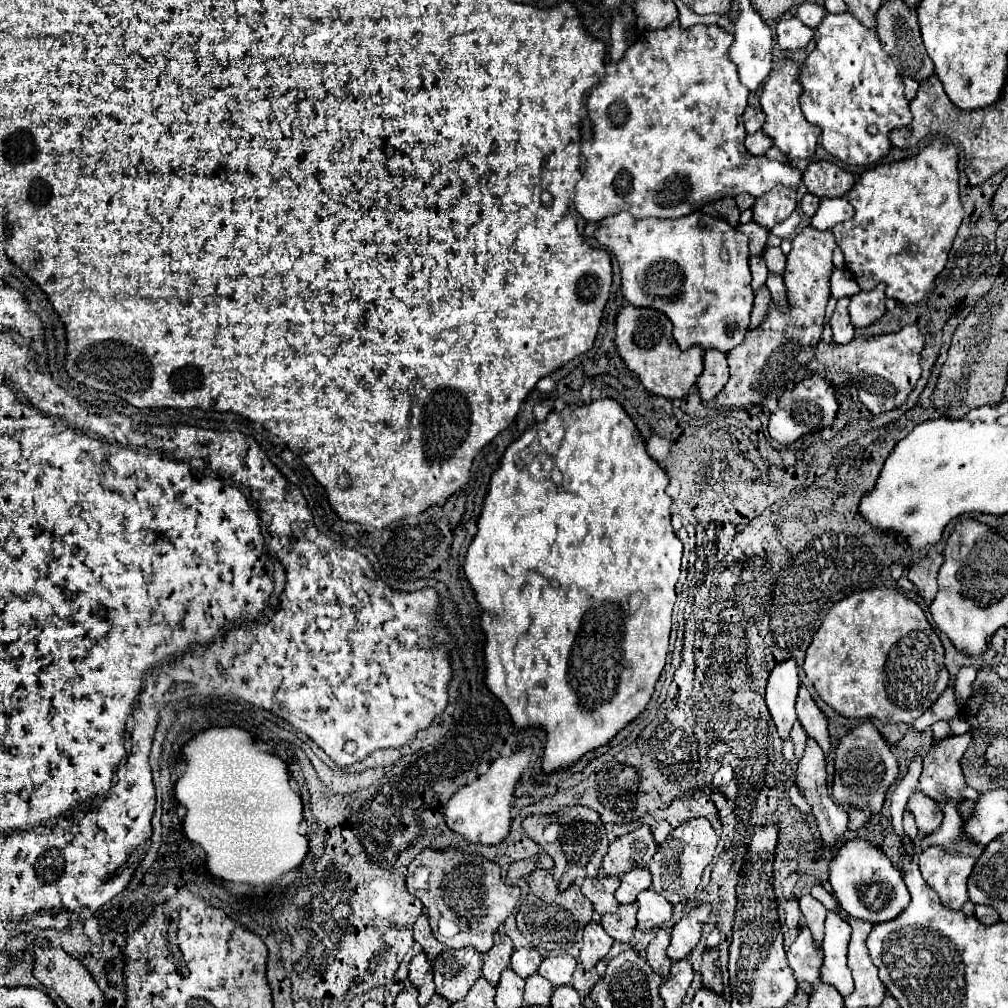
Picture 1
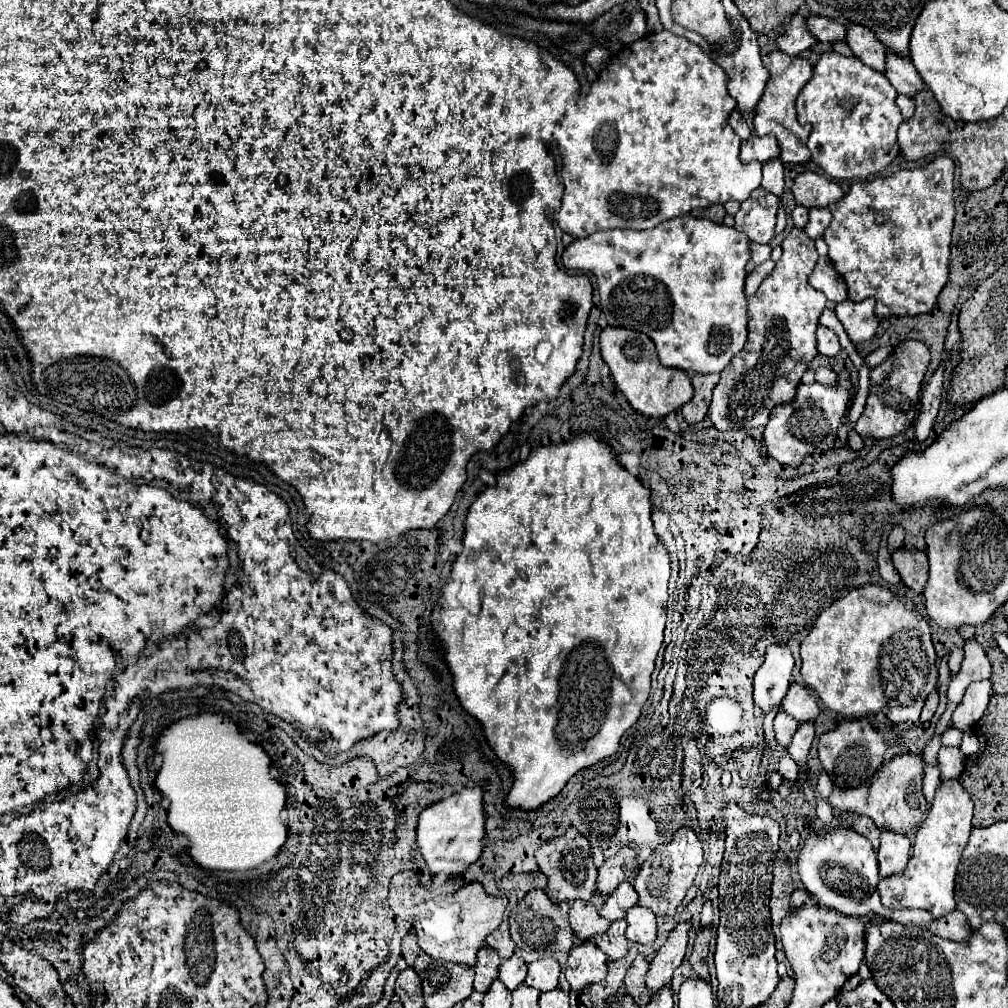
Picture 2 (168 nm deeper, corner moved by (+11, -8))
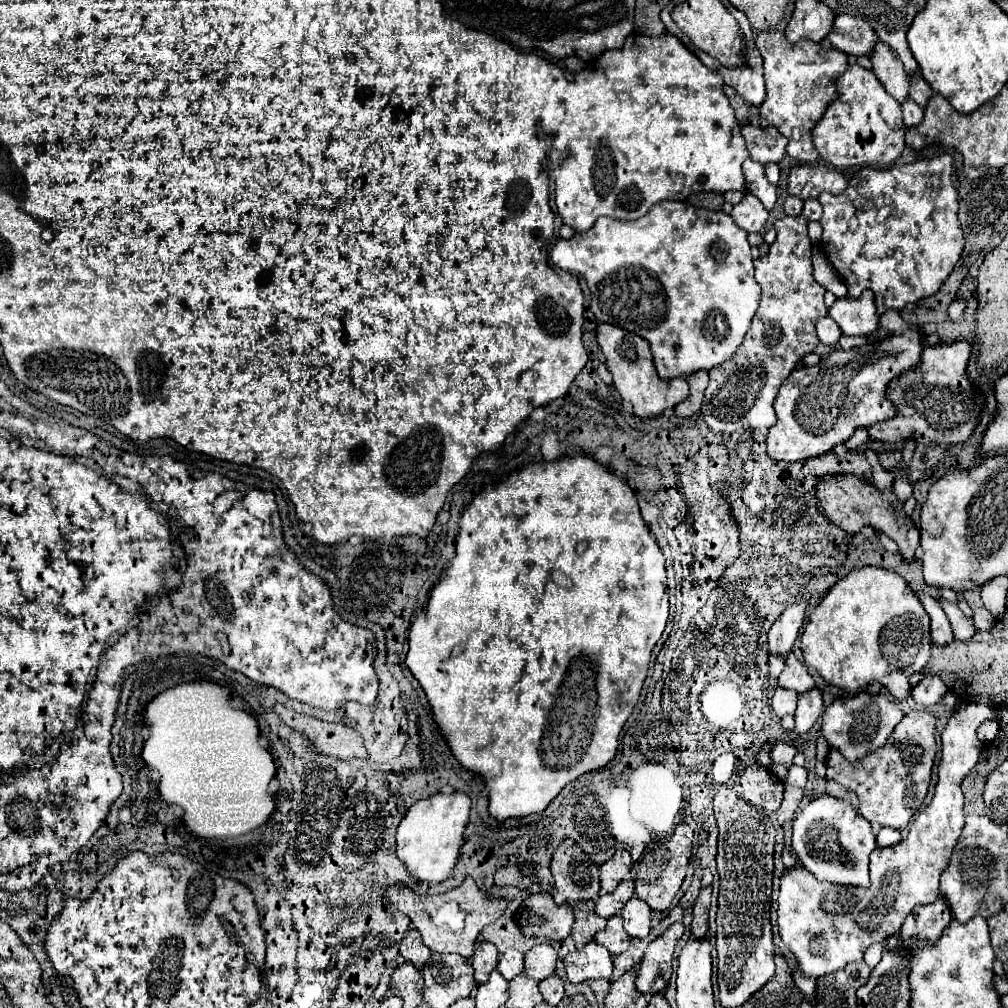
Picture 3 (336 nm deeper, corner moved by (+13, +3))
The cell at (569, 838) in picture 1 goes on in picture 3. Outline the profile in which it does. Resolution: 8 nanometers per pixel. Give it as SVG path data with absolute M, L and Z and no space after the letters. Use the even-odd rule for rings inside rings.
M564 839L552 855L550 871L554 875L552 897L558 905L580 899L596 899L600 891L598 867L572 839Z

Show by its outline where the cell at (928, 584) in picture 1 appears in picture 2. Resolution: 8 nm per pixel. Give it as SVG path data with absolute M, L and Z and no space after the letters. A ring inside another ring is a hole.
M898 548L892 554L894 566L902 576L902 582L914 592L922 594L924 584L928 580L928 558L926 552L912 552L908 548Z

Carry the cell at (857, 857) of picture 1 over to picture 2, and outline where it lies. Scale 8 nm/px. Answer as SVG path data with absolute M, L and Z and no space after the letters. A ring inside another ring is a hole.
M832 826L822 832L812 830L800 848L796 864L804 888L812 896L816 896L818 904L848 916L864 916L868 912L874 912L880 918L892 916L880 902L880 894L878 894L880 874L878 874L876 852L872 850L870 840L854 832L852 828Z

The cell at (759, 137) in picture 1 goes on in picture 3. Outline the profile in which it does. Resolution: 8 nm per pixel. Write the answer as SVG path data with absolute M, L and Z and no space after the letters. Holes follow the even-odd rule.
M744 125L742 137L746 141L746 149L748 149L750 157L762 165L766 165L770 161L778 163L786 155L788 139L772 125L768 125L768 127Z

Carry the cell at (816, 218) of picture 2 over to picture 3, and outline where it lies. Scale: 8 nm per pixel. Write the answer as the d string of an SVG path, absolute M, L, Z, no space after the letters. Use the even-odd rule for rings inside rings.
M806 199L802 215L808 221L820 221L820 217L822 217L822 205L820 205L820 201L818 199Z

